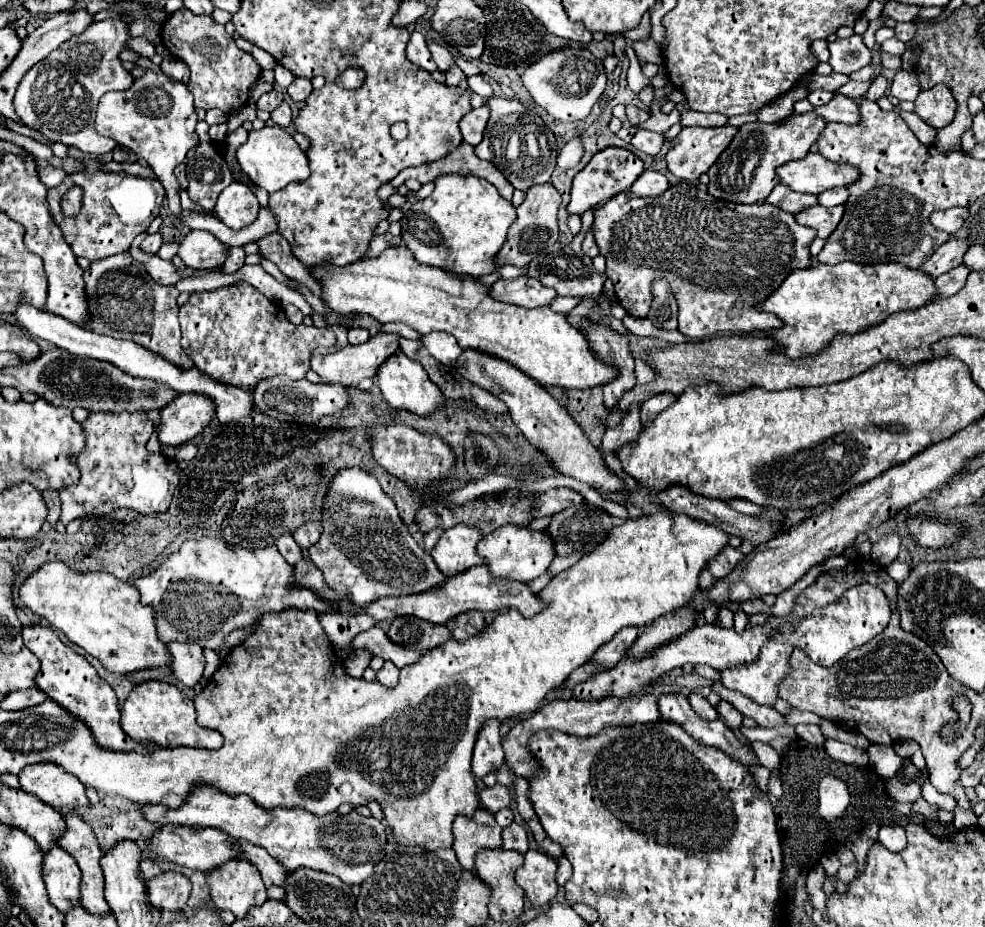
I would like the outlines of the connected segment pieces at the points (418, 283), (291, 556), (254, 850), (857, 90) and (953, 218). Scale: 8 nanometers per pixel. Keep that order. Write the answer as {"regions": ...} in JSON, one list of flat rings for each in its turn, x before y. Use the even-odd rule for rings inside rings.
{"regions":[[[404,245,388,247,376,259,362,259,344,267,320,263,316,267,308,267,308,271,322,285,322,299,334,313,362,313,370,315,378,323,402,321,422,335,428,335,432,331,450,333,456,337,462,349,476,349,480,353,488,353,492,357,508,361,544,389,592,389,602,387,618,377,618,369,614,365,600,361,596,353,592,353,584,333,578,327,570,325,564,313,556,313,550,307,524,309,518,305,496,301,490,295,490,287,482,285,478,279,450,275,438,267,422,265,412,257,410,249]],[[292,533,282,535,282,537,276,541,276,547,278,547,280,555,288,561,288,565,296,565,296,561,300,561,300,557,302,557,300,547,298,547,296,541,292,539]],[[238,841,238,845,242,849,242,857,246,861,250,861,252,865,256,865,256,869,260,871,260,877,266,887,272,887,272,885,284,887,286,885,284,879,288,877,288,871,276,859,272,859,264,849,250,845,248,841]],[[848,81,848,83,844,83,844,85,838,89,838,93,844,95,844,97,850,97,850,99,858,99,858,97,864,97,864,95,866,95,868,85,870,85,870,81,866,81,866,83]],[[950,207,950,209,944,209,944,211,934,211,930,215,930,223,936,229,942,229,950,235,954,235,964,225,966,219,968,219,968,209,966,207]]]}

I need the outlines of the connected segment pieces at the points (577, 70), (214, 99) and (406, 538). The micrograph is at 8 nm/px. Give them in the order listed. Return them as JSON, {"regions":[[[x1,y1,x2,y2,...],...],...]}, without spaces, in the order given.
{"regions":[[[560,49,544,55,540,61,532,63,524,75,522,83,530,91,536,105,546,109,558,121,582,121,588,117,592,105,598,101,606,87,606,75,602,63,588,49]],[[178,9,162,23,162,43,170,55,182,59,190,67,188,89,194,95,196,109,222,109,224,113,238,111,246,99,252,83,258,81,262,69,250,53,236,47,234,39,212,17,194,15,188,9]],[[340,467,330,481,320,513,322,537,310,547,308,557,322,571,328,587,348,595,352,605,366,607,380,597,426,593,446,581,434,559,410,535,394,501,368,471]]]}

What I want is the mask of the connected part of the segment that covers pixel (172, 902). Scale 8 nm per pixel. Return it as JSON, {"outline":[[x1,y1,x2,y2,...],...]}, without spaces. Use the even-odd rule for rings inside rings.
{"outline":[[164,871,152,877,148,883,148,901,156,909,166,911,184,911,190,897,190,879,176,871]]}

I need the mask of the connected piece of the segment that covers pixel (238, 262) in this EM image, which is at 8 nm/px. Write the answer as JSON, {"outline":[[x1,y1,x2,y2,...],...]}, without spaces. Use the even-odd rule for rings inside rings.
{"outline":[[228,247,228,257,224,261,222,273,234,273,244,265,244,249,242,247]]}

